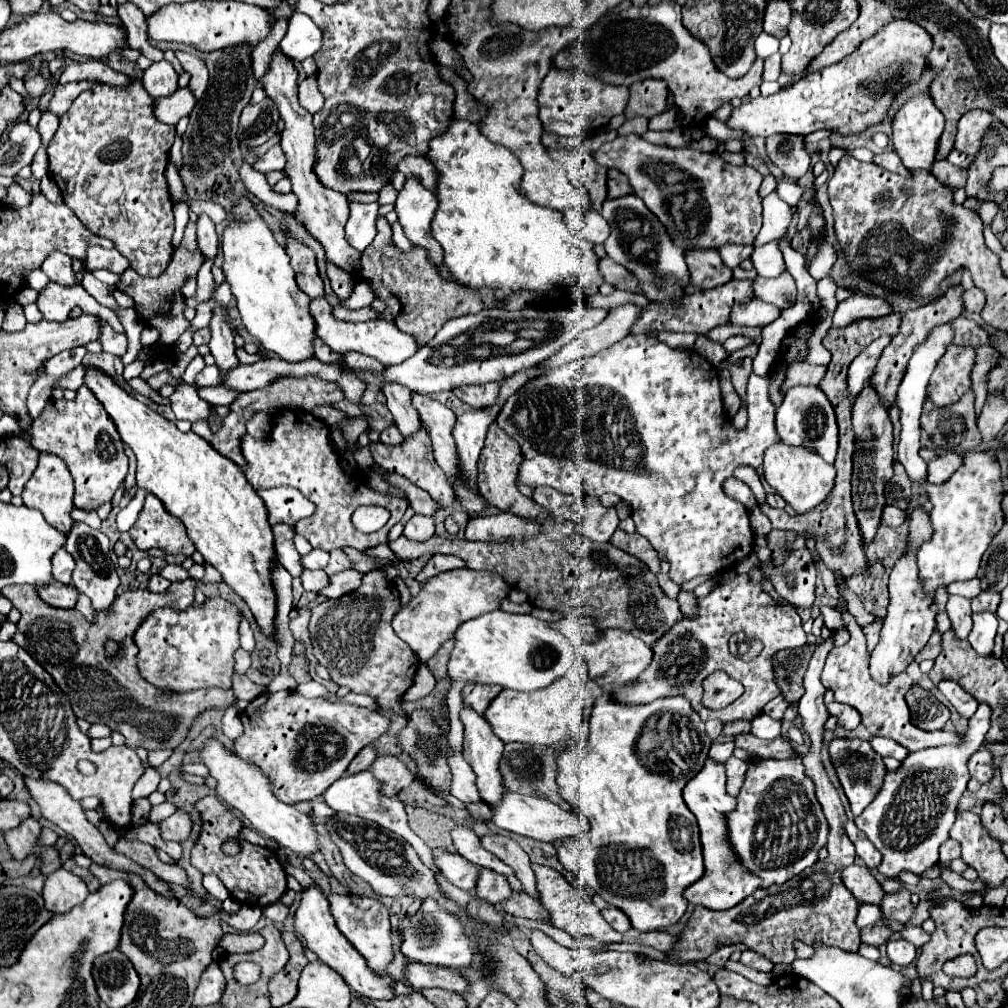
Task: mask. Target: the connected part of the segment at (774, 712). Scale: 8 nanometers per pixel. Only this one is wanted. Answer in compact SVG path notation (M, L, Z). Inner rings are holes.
M779 695L779 697L775 697L767 707L765 707L765 715L769 715L769 717L773 717L773 719L783 719L783 713L785 713L785 709L789 707L789 703L785 701L785 697L783 695Z

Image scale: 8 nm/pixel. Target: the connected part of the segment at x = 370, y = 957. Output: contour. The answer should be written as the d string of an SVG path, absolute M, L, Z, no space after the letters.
M329 893L327 895L331 913L337 921L339 931L353 943L353 947L367 959L369 967L377 973L387 973L387 965L393 959L393 947L391 947L391 935L389 935L389 911L387 907L373 897L357 897L357 895L339 895Z

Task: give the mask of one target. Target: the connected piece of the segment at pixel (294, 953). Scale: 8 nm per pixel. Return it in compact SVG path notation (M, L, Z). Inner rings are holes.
M285 931L283 941L289 951L289 963L283 967L283 971L273 975L273 981L269 981L269 993L271 993L273 1007L283 1007L283 1005L291 1003L291 999L295 999L299 973L303 971L303 967L307 963L307 957L303 953L303 945L295 933Z

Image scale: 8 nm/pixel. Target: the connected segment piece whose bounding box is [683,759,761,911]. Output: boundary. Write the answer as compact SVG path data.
M707 759L701 773L695 775L695 779L691 779L683 789L683 797L691 813L697 817L705 857L705 875L697 883L687 887L683 895L689 903L703 905L713 911L731 909L739 905L747 895L753 895L761 887L761 883L757 875L751 875L751 871L743 871L743 865L739 863L739 859L735 859L735 853L731 851L731 843L727 843L725 815L737 807L737 799L727 795L725 791L725 767L715 763L713 759Z

